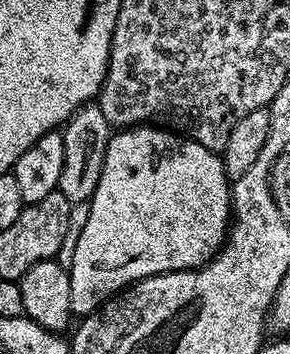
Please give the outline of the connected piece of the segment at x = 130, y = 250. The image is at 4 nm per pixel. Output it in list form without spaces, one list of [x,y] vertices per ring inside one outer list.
[[[129,126],[126,129],[126,132],[114,131],[110,135],[107,154],[103,158],[103,174],[99,174],[99,186],[95,186],[95,194],[87,202],[89,206],[87,223],[83,226],[83,234],[79,234],[79,242],[75,242],[75,254],[68,268],[71,278],[71,310],[77,318],[90,316],[110,296],[117,295],[121,289],[128,288],[137,280],[158,276],[164,272],[202,268],[221,251],[231,227],[231,182],[225,177],[225,167],[218,153],[207,150],[207,146],[199,146],[199,142],[161,126]]]

